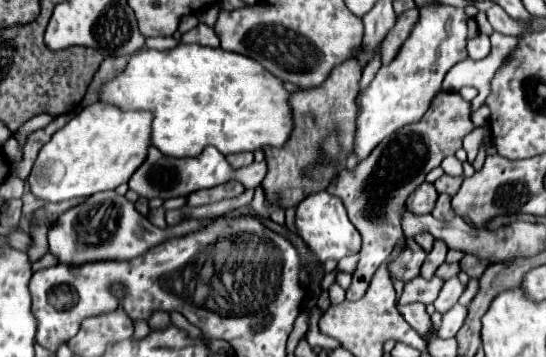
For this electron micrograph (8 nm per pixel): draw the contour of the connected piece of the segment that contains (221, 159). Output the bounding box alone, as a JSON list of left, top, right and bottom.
[128,147,230,199]

